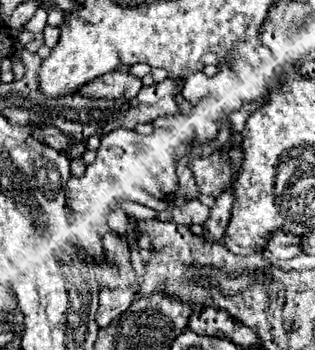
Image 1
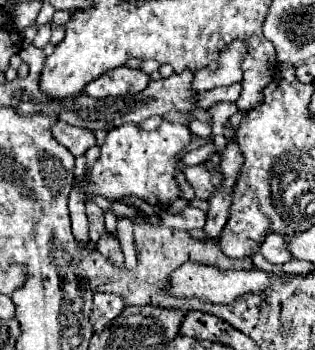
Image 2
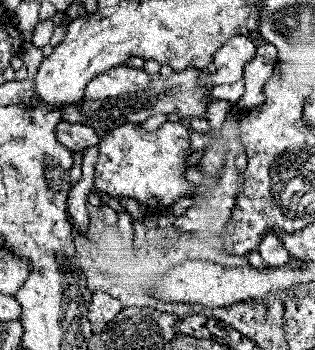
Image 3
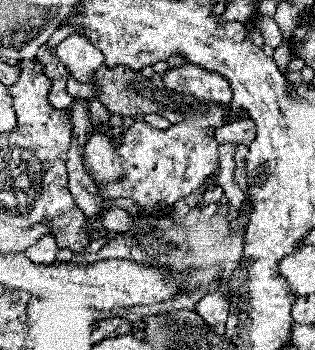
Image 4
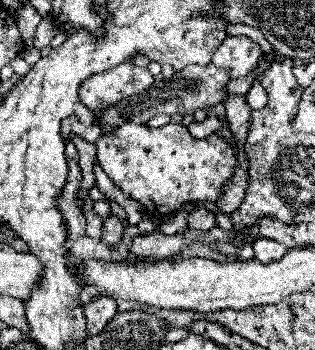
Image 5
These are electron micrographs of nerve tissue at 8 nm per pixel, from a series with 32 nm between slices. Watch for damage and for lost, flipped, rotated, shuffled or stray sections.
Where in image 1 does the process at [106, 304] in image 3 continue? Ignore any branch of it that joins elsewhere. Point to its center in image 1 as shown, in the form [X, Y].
[113, 303]

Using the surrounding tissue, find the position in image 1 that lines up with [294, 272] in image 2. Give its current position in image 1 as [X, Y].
[300, 268]

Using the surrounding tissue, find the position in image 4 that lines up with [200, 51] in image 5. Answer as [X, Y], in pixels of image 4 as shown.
[114, 51]

